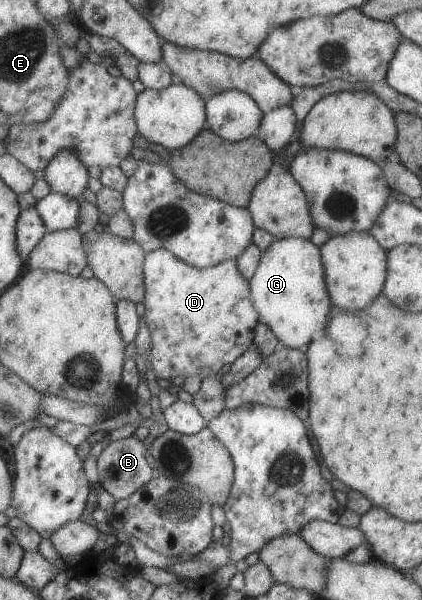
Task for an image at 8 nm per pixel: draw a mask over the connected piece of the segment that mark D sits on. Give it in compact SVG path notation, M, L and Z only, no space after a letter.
M166 249L144 252L146 294L144 317L152 337L151 363L158 378L171 380L177 375L197 375L201 379L220 375L223 365L231 365L254 343L254 329L260 322L252 302L250 283L241 275L236 260L225 260L210 268L199 269L177 259Z

